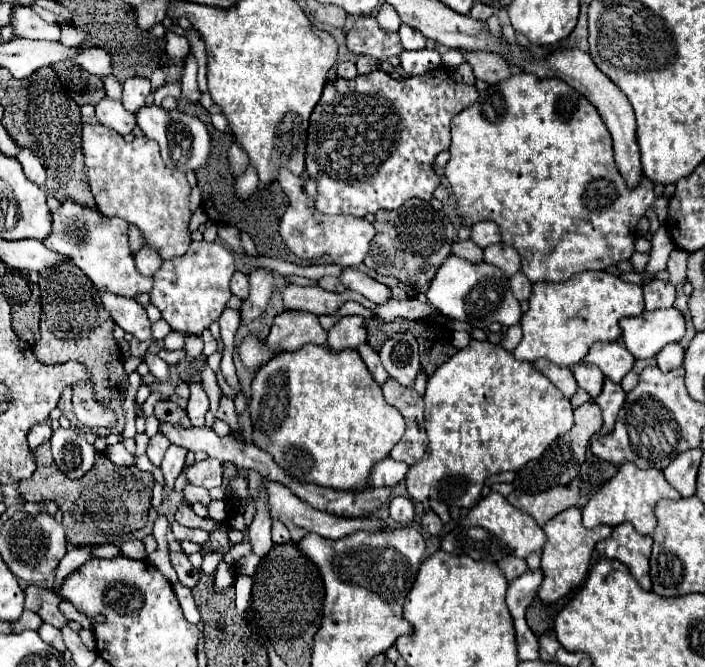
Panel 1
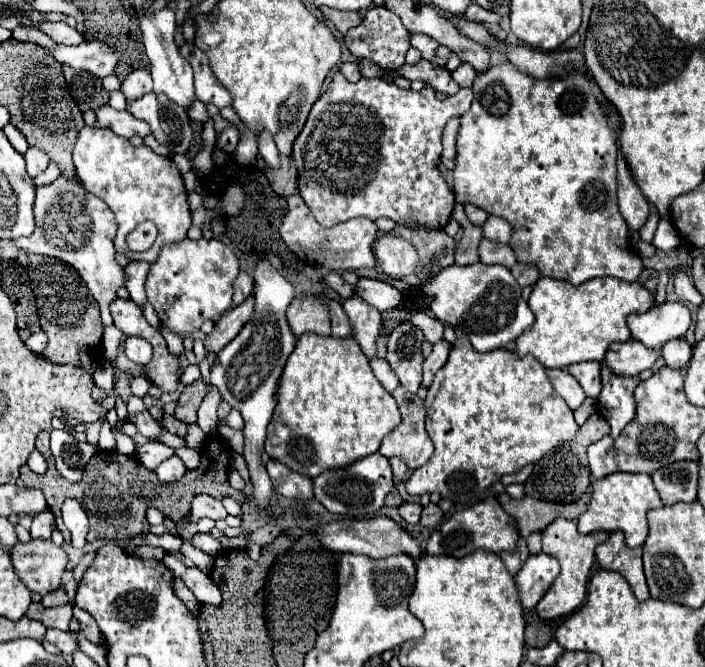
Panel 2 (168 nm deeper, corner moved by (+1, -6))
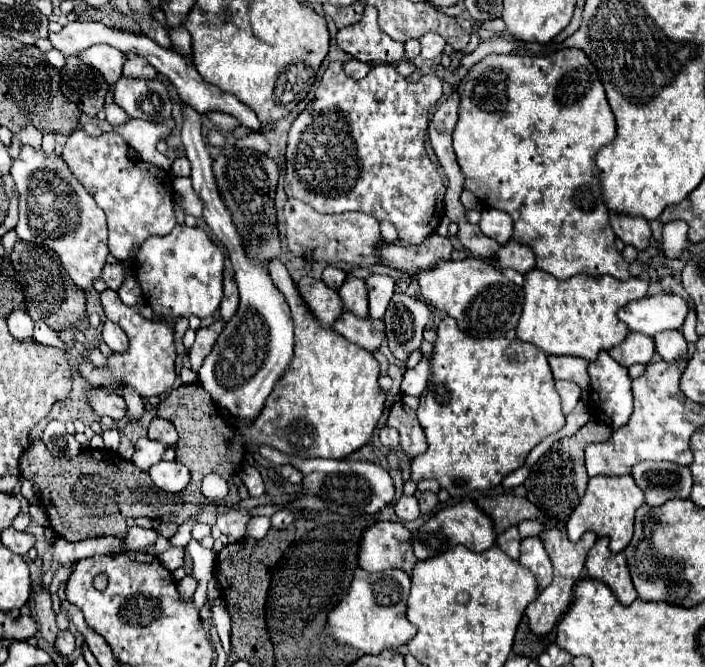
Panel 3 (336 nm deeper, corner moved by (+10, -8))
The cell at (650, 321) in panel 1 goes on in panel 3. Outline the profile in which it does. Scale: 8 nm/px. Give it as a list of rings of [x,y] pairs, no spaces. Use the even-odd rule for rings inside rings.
[[[658,293],[646,295],[640,301],[632,301],[630,305],[618,311],[618,319],[628,325],[630,331],[640,331],[648,337],[654,337],[660,331],[680,329],[688,313],[688,301],[672,295]]]

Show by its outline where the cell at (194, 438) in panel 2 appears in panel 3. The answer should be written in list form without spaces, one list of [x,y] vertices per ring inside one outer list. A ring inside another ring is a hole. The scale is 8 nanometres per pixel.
[[[138,439],[134,443],[136,451],[134,451],[134,457],[132,457],[132,463],[138,467],[138,469],[150,469],[154,463],[158,463],[166,451],[166,447],[158,441],[150,441],[150,439]]]

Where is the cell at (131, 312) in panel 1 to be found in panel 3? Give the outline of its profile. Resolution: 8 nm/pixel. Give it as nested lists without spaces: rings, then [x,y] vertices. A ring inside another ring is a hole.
[[[106,289],[100,294],[100,300],[105,316],[118,323],[128,335],[128,349],[124,353],[112,353],[110,357],[106,357],[106,367],[94,367],[92,361],[80,359],[78,373],[94,387],[116,383],[122,387],[132,387],[140,397],[164,395],[176,381],[176,345],[172,325],[166,321],[144,319],[136,307],[124,305],[116,291]]]

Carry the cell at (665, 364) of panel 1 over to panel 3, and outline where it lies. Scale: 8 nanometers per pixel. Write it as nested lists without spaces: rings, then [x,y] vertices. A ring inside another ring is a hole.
[[[662,331],[654,337],[654,343],[664,361],[678,361],[686,357],[686,339],[680,331]]]

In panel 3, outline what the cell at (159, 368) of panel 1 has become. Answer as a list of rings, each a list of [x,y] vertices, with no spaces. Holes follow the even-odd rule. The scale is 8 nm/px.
[[[104,321],[104,327],[102,327],[102,339],[106,341],[106,345],[112,349],[112,351],[124,351],[128,347],[128,337],[126,333],[112,321]]]

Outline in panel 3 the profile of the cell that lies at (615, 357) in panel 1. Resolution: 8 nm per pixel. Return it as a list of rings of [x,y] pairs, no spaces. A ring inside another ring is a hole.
[[[630,333],[624,343],[610,349],[610,355],[624,367],[630,367],[634,363],[648,365],[654,355],[654,339],[640,333]]]

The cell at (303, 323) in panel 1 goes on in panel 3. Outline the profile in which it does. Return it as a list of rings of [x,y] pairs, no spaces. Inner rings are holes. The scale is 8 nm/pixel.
[[[302,277],[298,281],[298,289],[308,309],[324,327],[330,327],[338,319],[338,315],[342,315],[344,305],[338,291],[330,289],[324,281],[314,277]]]

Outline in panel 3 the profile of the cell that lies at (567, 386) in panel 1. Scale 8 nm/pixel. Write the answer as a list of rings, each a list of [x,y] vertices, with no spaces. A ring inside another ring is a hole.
[[[556,381],[556,389],[558,389],[560,397],[562,397],[562,409],[564,409],[564,413],[568,415],[568,413],[576,407],[576,403],[578,403],[578,399],[580,399],[580,387],[578,387],[576,383]]]

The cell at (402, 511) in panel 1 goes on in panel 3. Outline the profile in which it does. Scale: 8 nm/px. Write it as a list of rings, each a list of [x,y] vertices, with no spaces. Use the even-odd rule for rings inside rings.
[[[402,495],[396,505],[396,515],[402,519],[402,521],[414,521],[420,517],[420,509],[418,509],[418,499],[414,495]]]

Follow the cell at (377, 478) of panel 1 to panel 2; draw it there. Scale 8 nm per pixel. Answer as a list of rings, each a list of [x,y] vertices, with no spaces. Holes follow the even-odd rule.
[[[375,453],[355,461],[345,469],[335,469],[319,475],[317,481],[313,479],[313,485],[315,485],[315,499],[321,505],[325,505],[331,513],[341,513],[349,517],[367,517],[375,515],[383,507],[383,501],[393,487],[393,475],[389,459],[383,457],[381,453]]]

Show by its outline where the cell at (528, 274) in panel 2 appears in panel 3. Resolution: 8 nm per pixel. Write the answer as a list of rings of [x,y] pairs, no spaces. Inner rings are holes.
[[[512,241],[512,243],[506,243],[500,247],[498,265],[512,267],[520,273],[526,273],[536,265],[536,261],[534,261],[534,253],[530,251],[530,247],[524,247],[524,243]]]

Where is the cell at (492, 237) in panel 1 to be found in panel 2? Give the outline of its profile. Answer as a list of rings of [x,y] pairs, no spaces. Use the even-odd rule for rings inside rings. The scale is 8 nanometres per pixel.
[[[489,217],[481,229],[483,229],[483,237],[489,241],[499,241],[507,245],[511,239],[511,225],[501,217]]]

